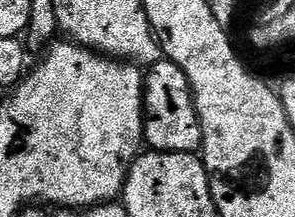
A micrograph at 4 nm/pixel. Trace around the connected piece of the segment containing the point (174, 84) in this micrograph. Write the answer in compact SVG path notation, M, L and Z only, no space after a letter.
M165 60L142 83L144 142L151 151L163 154L194 154L202 145L202 129L194 111L194 97L180 68Z

